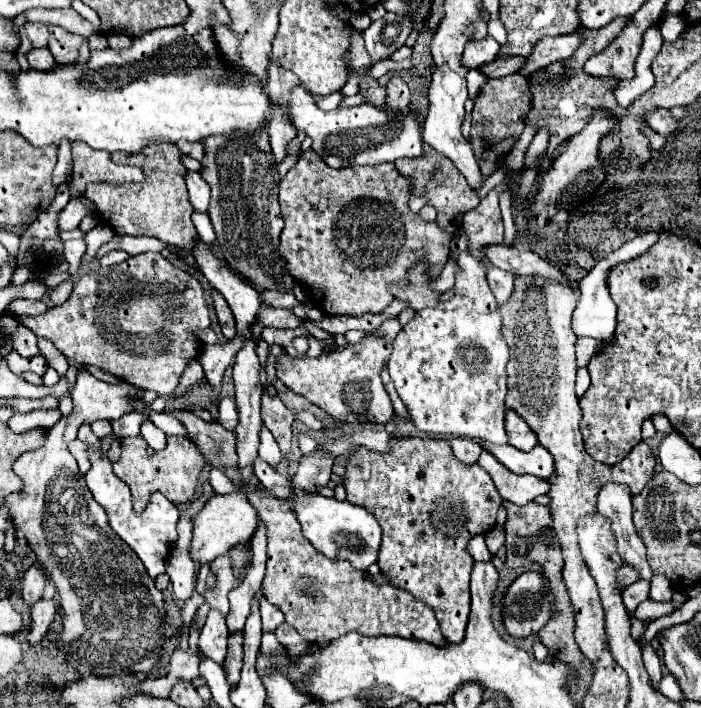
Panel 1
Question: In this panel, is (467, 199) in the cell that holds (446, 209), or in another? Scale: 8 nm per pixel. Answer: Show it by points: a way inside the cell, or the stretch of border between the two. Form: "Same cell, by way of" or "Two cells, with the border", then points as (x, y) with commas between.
Same cell, by way of (456, 204)

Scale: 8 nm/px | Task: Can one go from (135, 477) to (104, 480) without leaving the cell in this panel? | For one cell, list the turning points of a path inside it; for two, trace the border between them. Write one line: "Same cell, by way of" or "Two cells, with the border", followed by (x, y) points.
Two cells, with the border (112, 463), (114, 475), (117, 475), (119, 478), (121, 478), (121, 480), (124, 480), (129, 485), (129, 488), (132, 492), (133, 505)

